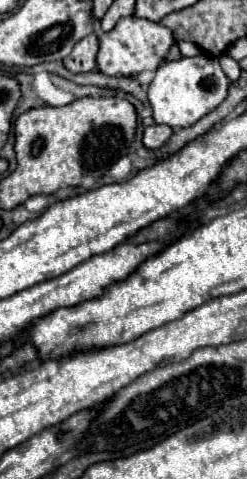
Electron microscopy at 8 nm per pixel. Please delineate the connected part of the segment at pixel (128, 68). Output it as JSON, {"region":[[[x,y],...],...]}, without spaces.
{"region":[[[127,16],[119,20],[119,24],[111,32],[99,34],[99,52],[97,52],[97,70],[105,76],[135,76],[143,70],[155,72],[159,68],[159,62],[169,52],[173,44],[173,34],[169,28],[143,20],[137,16]]]}

